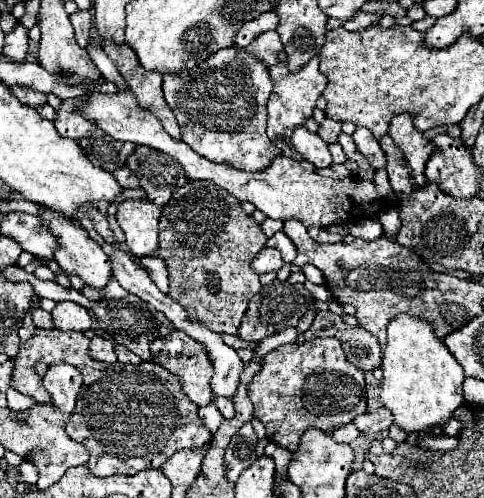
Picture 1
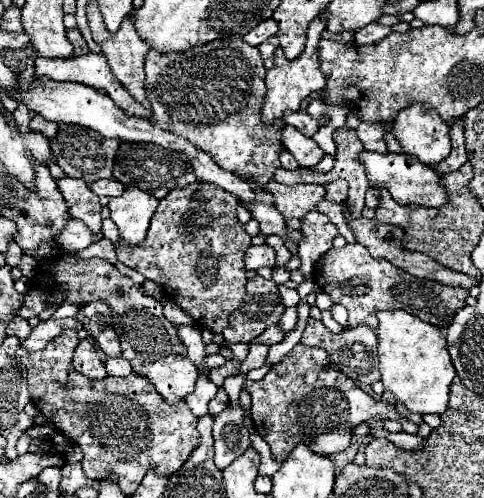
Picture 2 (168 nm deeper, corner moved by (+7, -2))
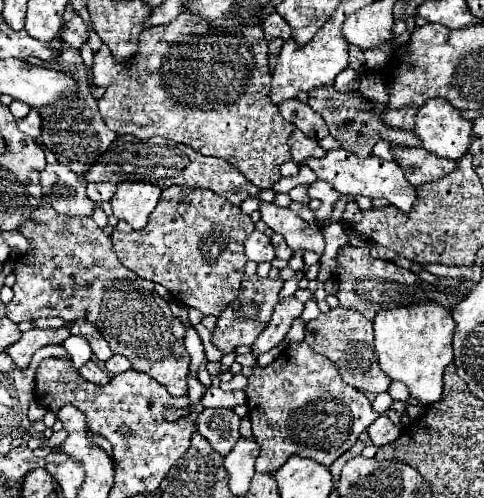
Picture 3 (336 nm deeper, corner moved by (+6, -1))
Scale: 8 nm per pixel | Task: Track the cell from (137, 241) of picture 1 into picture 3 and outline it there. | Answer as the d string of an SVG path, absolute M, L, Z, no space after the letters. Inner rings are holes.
M119 182L117 192L111 198L113 216L127 222L133 230L141 230L147 224L149 214L159 202L161 190L143 182Z

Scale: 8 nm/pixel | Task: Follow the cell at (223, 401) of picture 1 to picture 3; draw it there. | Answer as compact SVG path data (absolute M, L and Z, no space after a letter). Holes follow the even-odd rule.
M211 386L205 392L205 398L201 400L203 408L237 408L245 404L245 392L233 390L233 392L223 392L217 386Z

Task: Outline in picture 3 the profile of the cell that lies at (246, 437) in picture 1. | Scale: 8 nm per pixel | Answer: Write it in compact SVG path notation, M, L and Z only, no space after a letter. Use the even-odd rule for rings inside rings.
M205 408L199 412L195 422L197 422L197 430L211 442L213 450L217 450L221 456L229 454L229 450L241 438L239 434L241 418L233 410Z

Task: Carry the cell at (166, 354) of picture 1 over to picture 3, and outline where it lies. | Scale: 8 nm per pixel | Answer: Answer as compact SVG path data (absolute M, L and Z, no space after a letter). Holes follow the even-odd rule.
M43 202L37 210L33 210L31 218L19 226L19 232L31 240L31 250L15 264L17 282L13 286L13 300L7 304L9 320L23 322L59 316L71 322L85 316L99 328L103 338L109 342L113 354L125 356L131 362L133 370L145 372L155 378L167 388L171 396L187 394L189 352L183 344L185 326L173 316L169 302L155 292L153 282L139 278L117 260L115 250L111 246L111 238L105 236L103 230L91 218L73 218L53 210L53 206Z

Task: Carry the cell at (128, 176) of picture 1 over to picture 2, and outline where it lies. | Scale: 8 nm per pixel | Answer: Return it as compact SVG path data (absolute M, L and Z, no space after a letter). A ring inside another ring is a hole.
M100 179L96 183L90 185L90 189L98 195L98 197L118 197L124 191L122 183L116 183L114 179Z

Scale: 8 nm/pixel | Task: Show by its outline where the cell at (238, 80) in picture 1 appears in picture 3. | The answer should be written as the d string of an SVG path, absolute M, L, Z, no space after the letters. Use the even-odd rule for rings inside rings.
M179 14L173 22L165 24L165 26L153 26L153 28L147 28L141 38L139 38L139 48L137 48L137 54L135 54L135 60L131 64L121 64L121 62L115 62L109 48L103 44L99 52L95 52L95 58L93 58L93 68L91 68L91 80L95 86L103 86L105 88L105 94L103 98L97 102L99 104L99 112L105 120L105 124L109 126L109 130L117 132L117 134L133 134L137 138L153 138L153 136L161 136L161 138L167 138L167 140L173 140L173 142L179 142L179 144L185 144L185 146L191 146L193 150L205 154L205 156L217 156L217 158L223 158L227 162L231 162L233 166L237 166L241 172L247 174L247 178L259 188L259 190L267 190L267 188L273 188L275 182L279 182L281 174L279 174L279 166L283 162L287 162L291 158L291 152L289 152L289 146L287 146L287 138L289 134L295 130L295 126L291 122L287 122L285 118L281 118L281 112L279 108L271 102L269 98L269 90L271 90L271 72L269 72L269 66L267 66L267 42L263 40L263 30L261 26L245 26L243 30L221 30L221 28L215 28L215 26L209 26L205 24L205 20L201 18L195 18L195 16L185 16L185 14Z

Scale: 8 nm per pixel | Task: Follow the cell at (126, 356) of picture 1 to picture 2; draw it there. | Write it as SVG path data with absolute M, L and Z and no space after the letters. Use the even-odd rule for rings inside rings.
M124 357L108 359L104 365L106 365L108 375L112 375L112 377L126 377L126 375L130 375L130 373L132 373L132 367L126 363L126 359L124 359Z

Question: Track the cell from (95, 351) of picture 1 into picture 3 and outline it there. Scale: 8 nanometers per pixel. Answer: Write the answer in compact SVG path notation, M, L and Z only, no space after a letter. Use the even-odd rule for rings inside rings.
M91 358L89 362L85 362L79 372L81 372L81 376L83 376L85 380L89 380L89 382L93 382L93 384L103 386L103 384L109 382L109 374L107 374L105 370L101 370L99 364L97 364L93 358Z

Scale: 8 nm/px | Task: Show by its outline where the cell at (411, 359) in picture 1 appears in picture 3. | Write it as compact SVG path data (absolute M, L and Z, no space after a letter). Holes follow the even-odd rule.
M425 302L405 308L379 310L373 324L375 350L379 354L381 370L391 380L403 382L411 398L419 400L423 406L439 402L443 394L443 370L453 362L451 338L455 332L455 322L451 314L435 302Z

